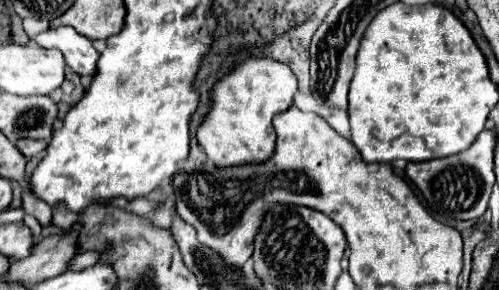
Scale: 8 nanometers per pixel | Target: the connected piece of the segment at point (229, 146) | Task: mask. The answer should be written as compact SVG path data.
M257 56L235 64L233 70L211 88L211 110L197 128L199 144L219 166L267 160L275 148L275 130L271 120L277 112L283 112L293 104L295 90L297 80L287 64Z

